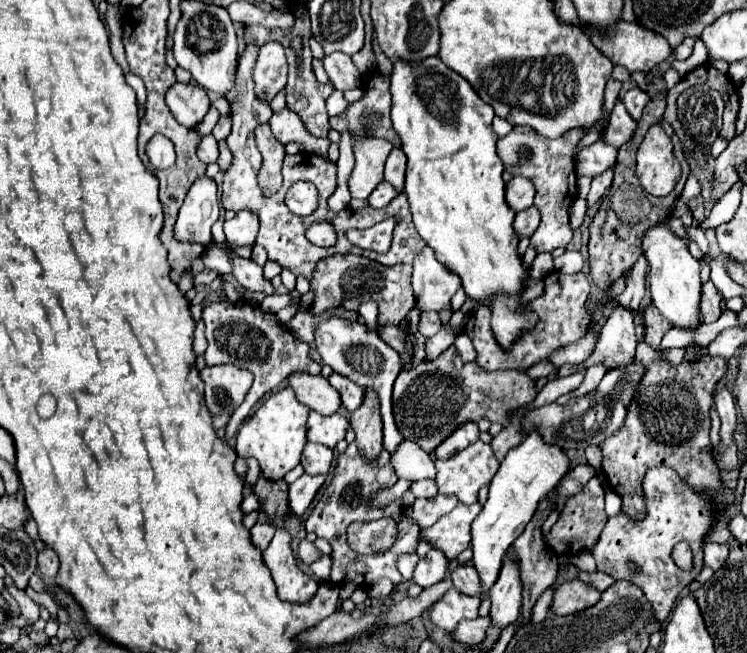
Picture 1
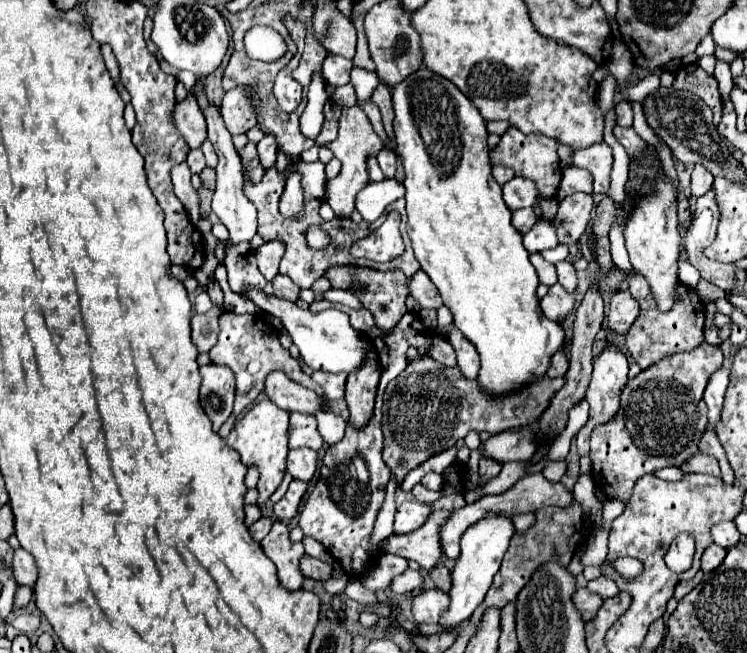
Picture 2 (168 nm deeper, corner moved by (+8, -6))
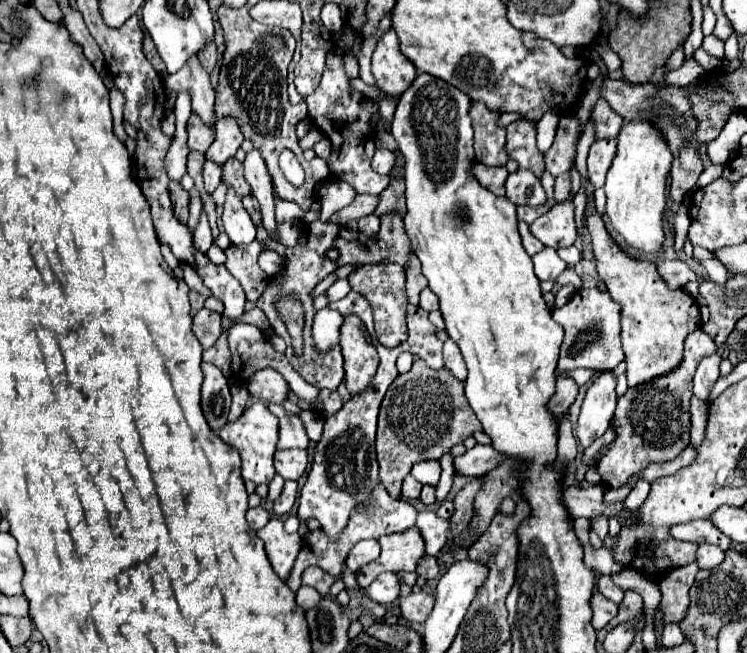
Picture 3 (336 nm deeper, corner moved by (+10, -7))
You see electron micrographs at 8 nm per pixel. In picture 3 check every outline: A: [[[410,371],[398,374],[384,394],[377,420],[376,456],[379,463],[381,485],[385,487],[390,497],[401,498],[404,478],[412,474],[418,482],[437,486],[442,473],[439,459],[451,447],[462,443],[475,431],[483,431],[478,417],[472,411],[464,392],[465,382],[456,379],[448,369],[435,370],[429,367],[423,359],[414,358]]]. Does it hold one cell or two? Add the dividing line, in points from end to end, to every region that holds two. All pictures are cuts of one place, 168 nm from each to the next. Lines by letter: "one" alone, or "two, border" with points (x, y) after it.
A: two, border (438, 460), (418, 461), (410, 469), (411, 473)

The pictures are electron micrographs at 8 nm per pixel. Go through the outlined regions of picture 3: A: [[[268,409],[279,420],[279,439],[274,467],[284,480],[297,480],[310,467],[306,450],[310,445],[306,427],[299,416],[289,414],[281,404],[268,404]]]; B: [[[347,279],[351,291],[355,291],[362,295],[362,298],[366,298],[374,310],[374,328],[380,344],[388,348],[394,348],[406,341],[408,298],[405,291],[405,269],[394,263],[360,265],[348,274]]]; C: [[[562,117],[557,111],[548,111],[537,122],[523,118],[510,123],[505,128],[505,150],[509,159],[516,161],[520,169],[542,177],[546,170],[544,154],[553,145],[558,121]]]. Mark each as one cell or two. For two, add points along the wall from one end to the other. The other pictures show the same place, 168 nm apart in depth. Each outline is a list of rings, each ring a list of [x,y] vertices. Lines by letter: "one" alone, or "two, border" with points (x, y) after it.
A: two, border (277, 450), (288, 448), (305, 450)
B: one
C: two, border (535, 122), (535, 146), (543, 154)

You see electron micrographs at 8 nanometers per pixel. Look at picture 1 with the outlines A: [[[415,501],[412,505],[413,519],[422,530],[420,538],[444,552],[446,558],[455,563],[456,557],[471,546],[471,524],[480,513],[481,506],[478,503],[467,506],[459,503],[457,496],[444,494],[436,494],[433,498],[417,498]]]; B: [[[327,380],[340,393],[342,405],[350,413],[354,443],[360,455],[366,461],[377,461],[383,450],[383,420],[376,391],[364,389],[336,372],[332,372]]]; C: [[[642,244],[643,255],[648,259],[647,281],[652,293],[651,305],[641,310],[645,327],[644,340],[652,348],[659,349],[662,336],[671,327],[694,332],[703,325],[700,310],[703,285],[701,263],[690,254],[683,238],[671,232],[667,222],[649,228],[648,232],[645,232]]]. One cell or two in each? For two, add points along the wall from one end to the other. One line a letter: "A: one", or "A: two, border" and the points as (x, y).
A: two, border (459, 503), (433, 524), (422, 530)
B: two, border (365, 389), (363, 400), (350, 413)
C: two, border (651, 305), (661, 315), (671, 326)

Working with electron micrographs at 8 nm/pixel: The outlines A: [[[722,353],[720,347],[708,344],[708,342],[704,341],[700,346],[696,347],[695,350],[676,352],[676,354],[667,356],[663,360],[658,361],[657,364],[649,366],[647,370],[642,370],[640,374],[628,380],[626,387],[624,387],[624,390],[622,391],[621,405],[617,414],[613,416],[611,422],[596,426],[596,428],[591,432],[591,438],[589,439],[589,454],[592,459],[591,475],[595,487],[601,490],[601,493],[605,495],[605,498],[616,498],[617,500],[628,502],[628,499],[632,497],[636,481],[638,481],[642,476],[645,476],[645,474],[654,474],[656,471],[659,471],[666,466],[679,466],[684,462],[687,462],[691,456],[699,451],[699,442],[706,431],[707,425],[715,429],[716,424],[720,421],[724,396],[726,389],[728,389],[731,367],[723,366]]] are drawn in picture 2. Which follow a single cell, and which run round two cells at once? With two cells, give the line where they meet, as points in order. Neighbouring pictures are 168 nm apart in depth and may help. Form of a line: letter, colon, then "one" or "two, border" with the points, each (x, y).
A: two, border (722, 365), (707, 378), (702, 394), (708, 424)

